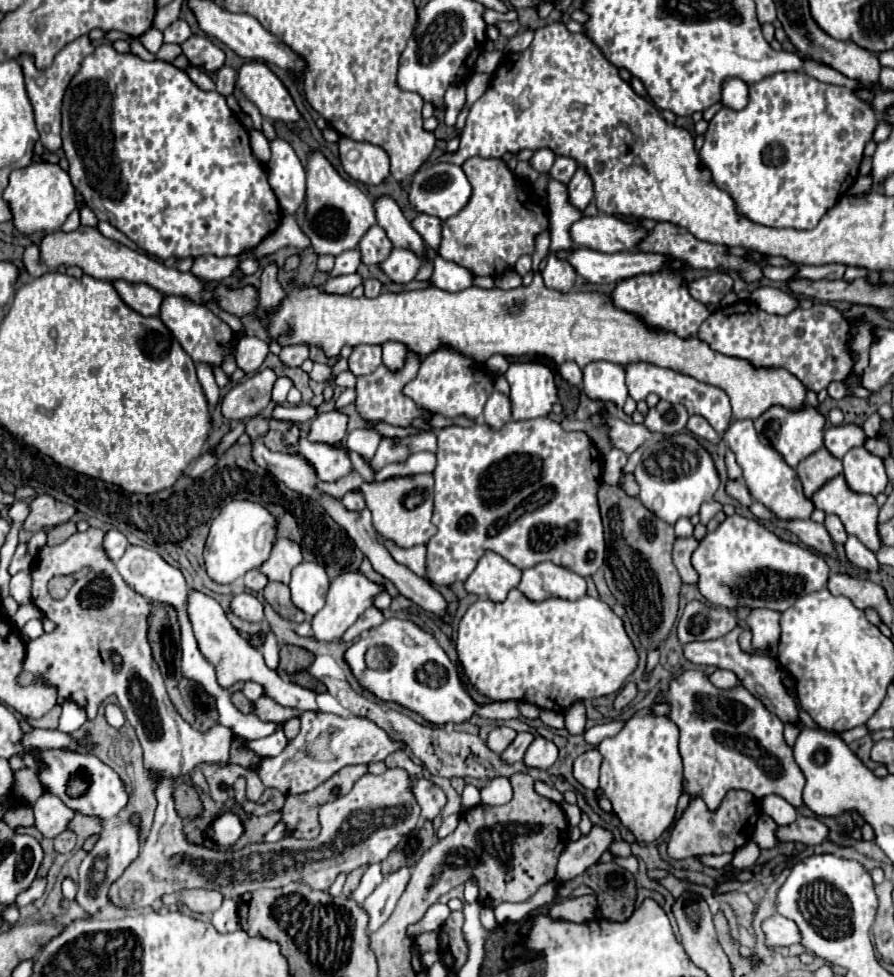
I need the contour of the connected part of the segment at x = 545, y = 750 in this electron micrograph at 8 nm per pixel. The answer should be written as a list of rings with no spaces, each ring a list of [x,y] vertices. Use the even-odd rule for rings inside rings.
[[[537,735],[525,753],[525,763],[527,763],[527,767],[549,769],[557,761],[557,757],[559,757],[557,745],[553,741]]]

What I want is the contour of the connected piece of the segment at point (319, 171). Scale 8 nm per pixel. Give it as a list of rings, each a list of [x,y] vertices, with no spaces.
[[[313,151],[307,165],[307,209],[301,221],[303,233],[311,239],[315,253],[339,255],[347,249],[355,249],[361,237],[377,223],[373,211],[373,199],[365,195],[355,183],[345,181],[325,159],[323,153]]]

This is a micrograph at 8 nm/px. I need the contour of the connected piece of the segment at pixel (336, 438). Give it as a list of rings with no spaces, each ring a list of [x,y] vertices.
[[[329,411],[329,413],[319,413],[313,419],[311,431],[309,431],[309,441],[319,441],[319,443],[341,443],[347,437],[347,423],[349,415],[341,411]]]

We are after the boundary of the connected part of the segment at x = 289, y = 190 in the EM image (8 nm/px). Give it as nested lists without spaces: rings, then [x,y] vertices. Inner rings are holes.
[[[289,143],[271,145],[269,185],[279,199],[279,207],[285,215],[295,215],[295,211],[305,203],[305,167],[295,155]]]

